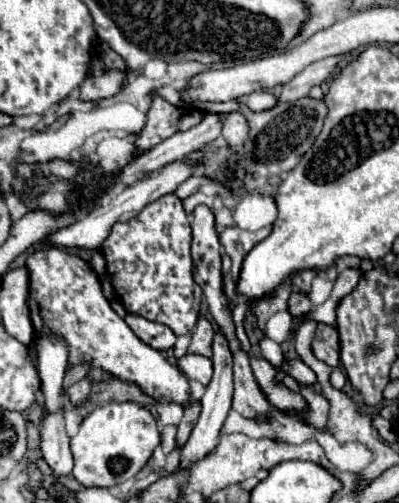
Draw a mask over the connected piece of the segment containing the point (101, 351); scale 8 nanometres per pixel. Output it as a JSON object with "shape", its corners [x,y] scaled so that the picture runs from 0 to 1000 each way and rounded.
{"shape":[[[155,493],[90,497],[65,513],[75,541],[75,632],[90,668],[145,664],[175,688],[175,728],[226,716],[236,732],[271,736],[281,748],[346,763],[366,783],[386,791],[421,791],[441,803],[476,799],[476,771],[466,748],[421,720],[421,712],[356,684],[321,644],[281,616],[236,533],[190,505],[170,505]]]}

